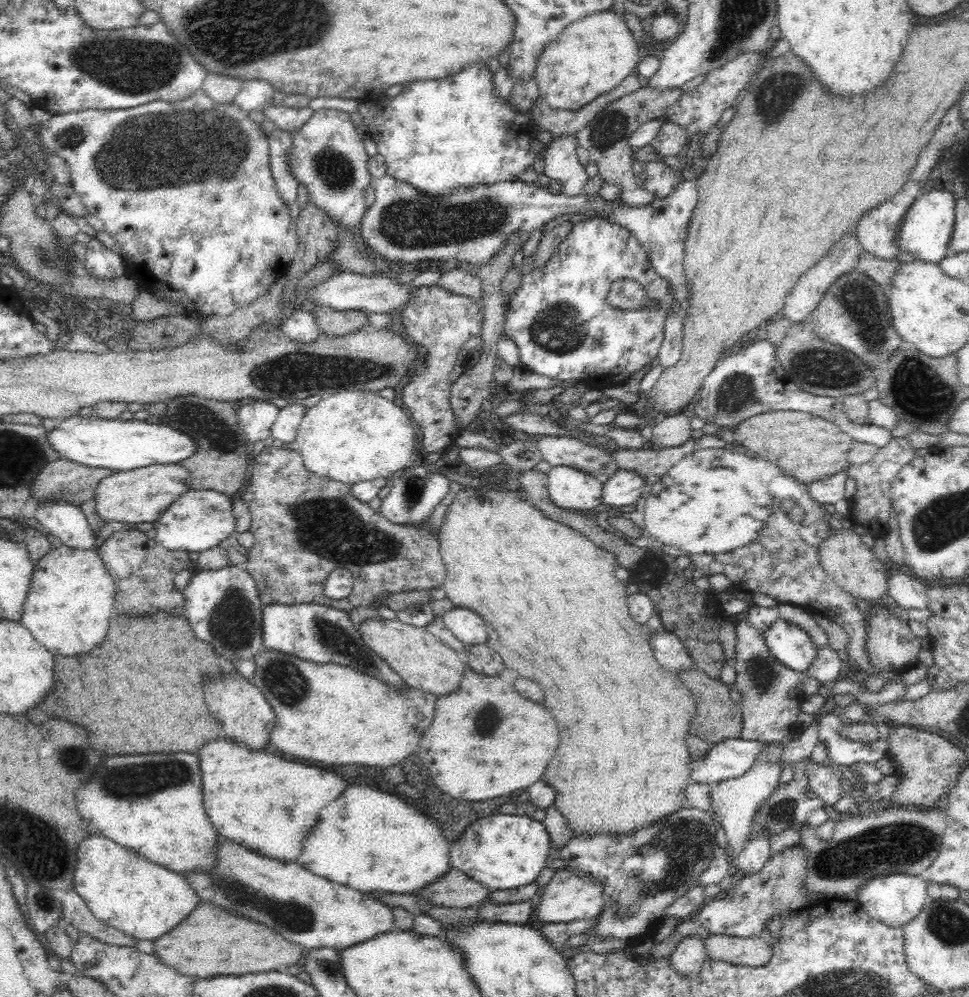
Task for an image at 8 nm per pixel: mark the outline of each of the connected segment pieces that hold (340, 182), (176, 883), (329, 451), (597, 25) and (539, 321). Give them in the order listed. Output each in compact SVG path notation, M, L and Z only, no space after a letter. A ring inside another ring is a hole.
M332 108L318 110L302 126L288 131L288 135L292 139L292 148L288 152L288 171L298 183L304 184L309 202L324 211L336 228L352 230L356 224L360 225L367 208L364 194L368 185L374 181L367 167L369 156L364 151L364 143L358 137L355 125L350 121L350 114Z
M96 831L79 844L77 855L78 866L74 873L73 890L81 896L98 920L125 932L128 936L133 936L138 941L157 941L162 934L176 928L196 908L200 900L184 876L150 862L136 851L116 844Z
M340 391L305 412L295 442L306 470L353 485L379 478L390 481L406 470L414 454L414 433L411 417L396 401L371 391Z
M608 10L571 22L538 58L535 78L539 99L553 110L581 110L634 72L639 64L638 50L625 19L618 13Z
M591 217L573 224L550 260L523 276L507 307L504 331L500 337L508 337L516 343L519 364L533 373L558 382L591 379L611 387L624 384L631 374L656 358L664 338L666 312L675 309L676 302L669 282L656 275L648 255L634 235L618 224ZM618 279L630 279L642 285L648 305L638 310L620 310L610 306L607 294Z

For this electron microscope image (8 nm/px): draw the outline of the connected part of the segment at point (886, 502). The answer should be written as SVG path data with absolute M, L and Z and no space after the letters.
M894 437L886 446L882 447L868 462L864 464L852 465L847 471L847 478L852 478L856 483L856 491L849 498L848 506L852 525L864 533L862 536L868 536L873 540L884 539L888 536L889 520L891 519L891 498L890 490L893 480L914 457L916 450L909 437Z

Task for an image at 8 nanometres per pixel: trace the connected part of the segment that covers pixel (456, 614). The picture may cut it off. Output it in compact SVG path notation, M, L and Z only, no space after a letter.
M455 607L445 612L441 619L465 649L472 645L482 645L487 640L485 620L473 610Z

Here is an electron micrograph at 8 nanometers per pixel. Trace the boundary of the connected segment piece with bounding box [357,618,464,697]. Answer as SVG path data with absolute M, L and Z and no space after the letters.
M372 619L360 623L357 628L364 642L375 654L400 676L403 684L432 693L435 697L452 694L463 680L464 660L462 654L437 639L426 627L420 628L392 620Z

